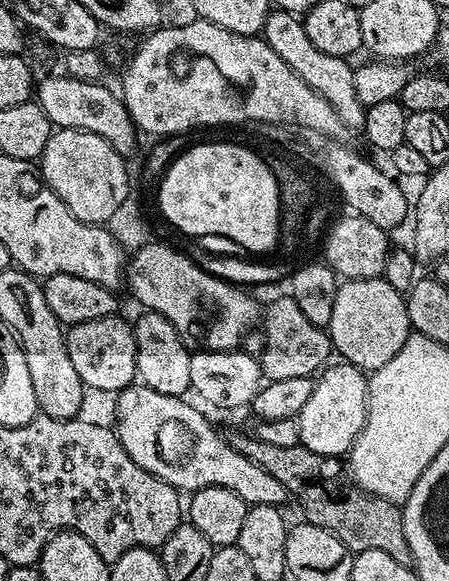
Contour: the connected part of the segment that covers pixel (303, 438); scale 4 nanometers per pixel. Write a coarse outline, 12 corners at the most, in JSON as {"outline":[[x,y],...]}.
{"outline":[[319,373],[295,422],[325,458],[352,451],[368,417],[368,376]]}

